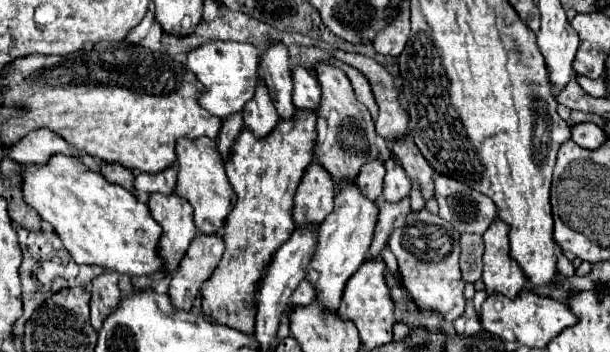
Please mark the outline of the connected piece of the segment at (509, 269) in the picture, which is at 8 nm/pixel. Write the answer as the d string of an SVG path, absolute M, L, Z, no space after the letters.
M495 218L493 224L483 234L485 240L485 254L483 254L483 282L487 294L505 294L513 298L519 294L527 282L521 266L513 262L509 254L509 228L507 222Z

